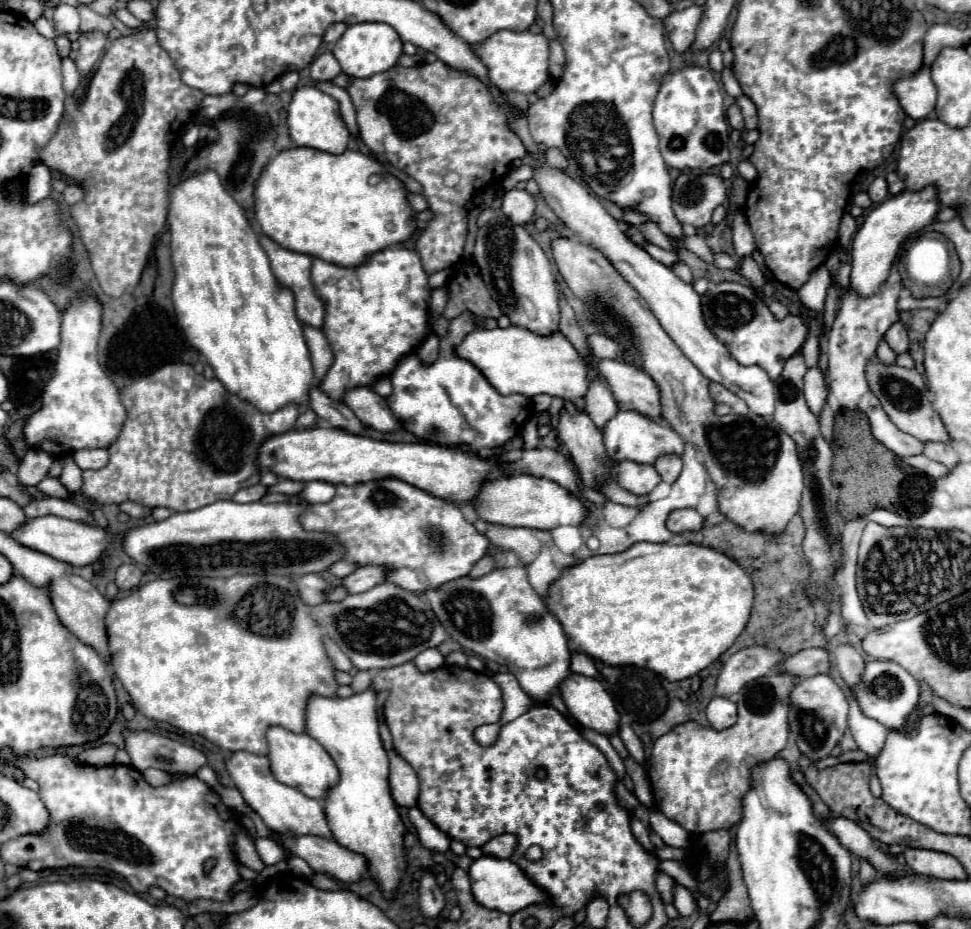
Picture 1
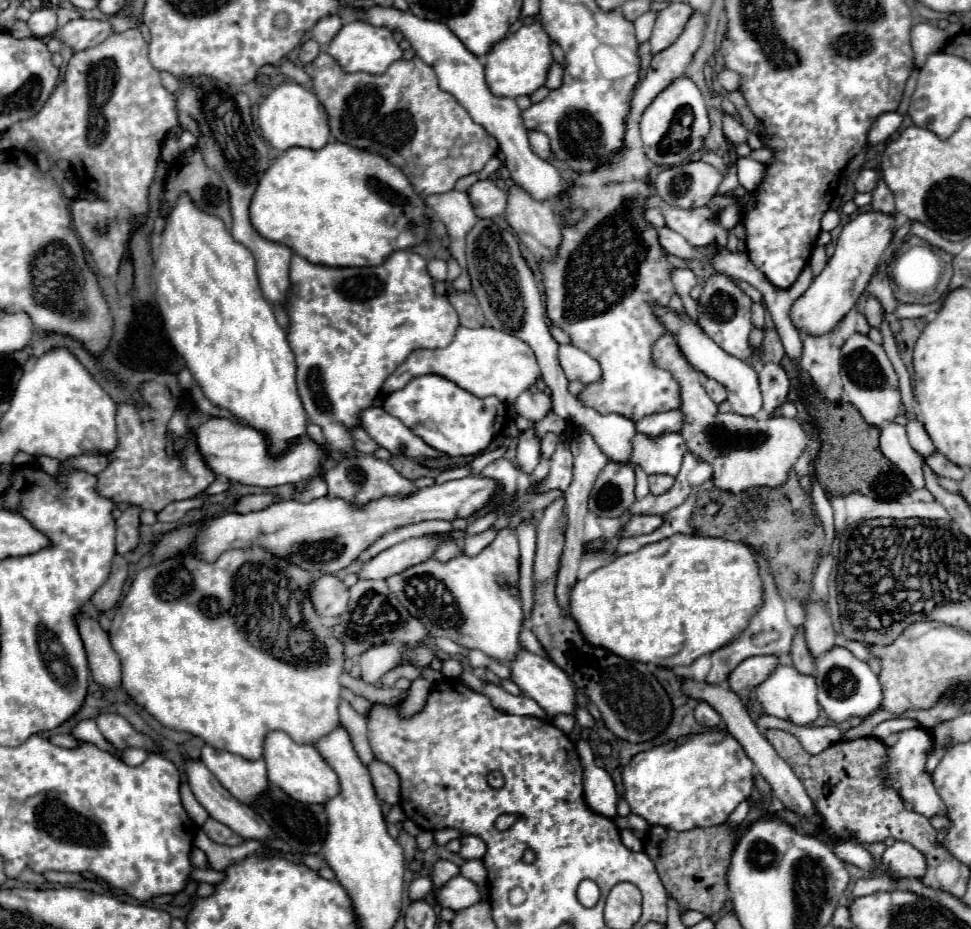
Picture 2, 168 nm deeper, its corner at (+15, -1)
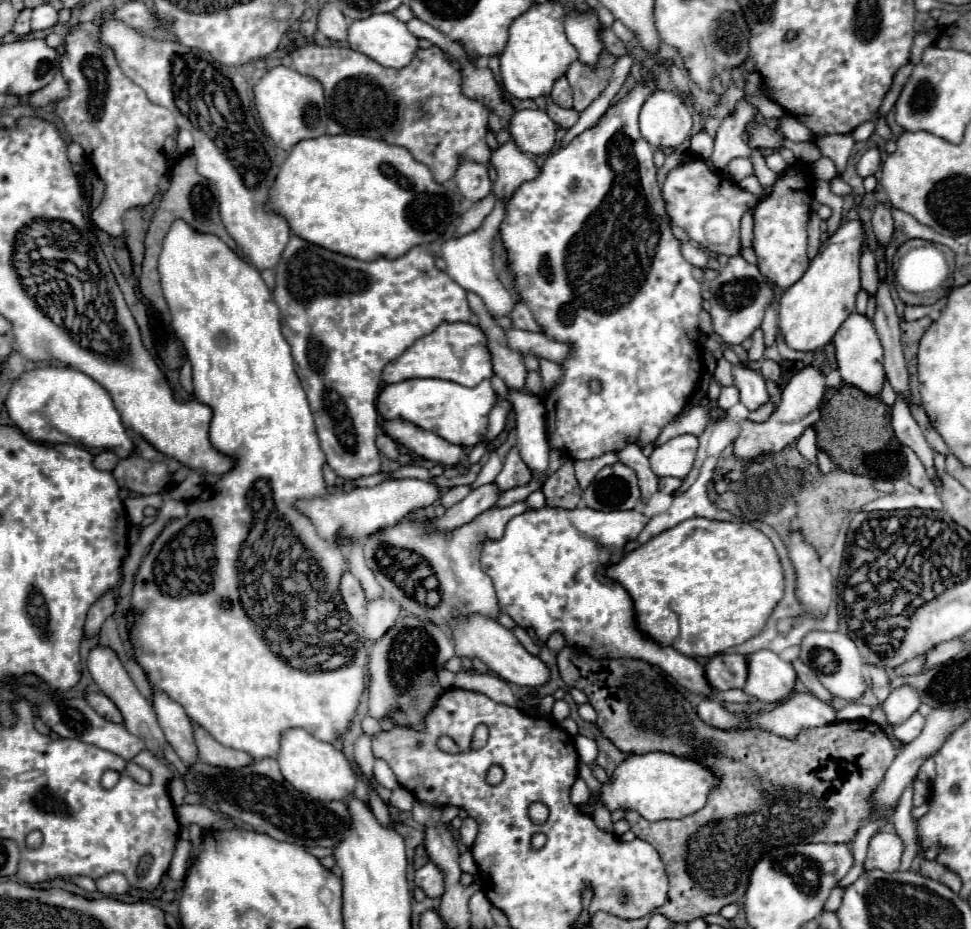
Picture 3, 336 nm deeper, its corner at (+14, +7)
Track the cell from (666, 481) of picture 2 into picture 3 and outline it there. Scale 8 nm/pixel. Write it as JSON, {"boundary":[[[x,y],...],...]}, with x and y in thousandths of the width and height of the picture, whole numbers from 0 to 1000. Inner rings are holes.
{"boundary":[[[693,512],[679,515],[679,527],[685,532],[693,532],[693,527],[697,527],[699,523],[701,523],[701,515],[693,515]]]}

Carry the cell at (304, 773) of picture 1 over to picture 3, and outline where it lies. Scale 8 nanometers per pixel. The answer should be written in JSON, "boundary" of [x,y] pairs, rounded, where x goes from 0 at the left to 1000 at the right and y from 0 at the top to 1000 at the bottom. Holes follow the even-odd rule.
{"boundary":[[[298,784],[289,792],[289,807],[285,814],[291,837],[308,853],[318,855],[331,863],[339,863],[343,859],[353,861],[357,855],[366,850],[366,833],[359,825],[359,818],[353,809],[345,807],[343,801],[331,799],[322,794],[318,788],[310,784]]]}

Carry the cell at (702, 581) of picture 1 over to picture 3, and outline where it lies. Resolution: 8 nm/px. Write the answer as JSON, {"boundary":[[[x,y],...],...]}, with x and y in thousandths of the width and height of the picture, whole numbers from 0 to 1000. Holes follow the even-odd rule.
{"boundary":[[[712,558],[712,560],[705,560],[705,562],[697,564],[697,566],[691,568],[691,571],[681,573],[679,577],[670,579],[670,581],[664,583],[662,588],[658,588],[658,590],[650,592],[648,596],[644,596],[635,607],[627,609],[627,611],[623,614],[623,620],[629,622],[629,624],[635,624],[635,626],[648,637],[648,642],[652,644],[654,672],[656,672],[656,678],[658,678],[664,687],[677,691],[679,695],[693,695],[695,689],[697,689],[697,700],[699,700],[701,704],[708,704],[708,706],[714,706],[714,708],[718,708],[718,706],[724,706],[724,708],[726,708],[726,706],[743,704],[745,700],[749,700],[749,698],[753,698],[753,695],[759,695],[759,693],[771,689],[775,682],[782,682],[782,680],[786,678],[792,661],[796,659],[798,650],[800,650],[800,648],[804,646],[804,642],[806,642],[806,614],[804,614],[804,607],[802,607],[802,601],[800,601],[800,594],[798,594],[794,581],[792,581],[786,573],[778,571],[778,568],[771,566],[771,564],[738,562],[738,560],[728,560],[728,558]]]}

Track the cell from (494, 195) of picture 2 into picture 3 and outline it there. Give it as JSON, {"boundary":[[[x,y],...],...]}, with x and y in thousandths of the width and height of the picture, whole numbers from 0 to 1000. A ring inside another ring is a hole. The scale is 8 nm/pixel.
{"boundary":[[[477,172],[471,187],[469,187],[469,196],[473,196],[473,205],[475,209],[485,215],[487,220],[497,215],[499,211],[506,209],[506,194],[502,187],[502,179],[491,177],[491,174],[483,174]]]}

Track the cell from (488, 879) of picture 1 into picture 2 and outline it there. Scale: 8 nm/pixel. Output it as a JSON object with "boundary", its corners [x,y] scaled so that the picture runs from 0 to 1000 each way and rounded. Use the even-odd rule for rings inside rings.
{"boundary":[[[476,941],[463,945],[449,962],[449,971],[455,977],[476,980],[501,967],[501,958],[494,958],[486,947],[478,945]]]}

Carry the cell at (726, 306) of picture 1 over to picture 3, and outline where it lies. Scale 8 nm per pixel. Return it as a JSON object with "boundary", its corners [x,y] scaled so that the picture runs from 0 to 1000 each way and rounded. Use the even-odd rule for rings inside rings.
{"boundary":[[[757,273],[751,278],[749,286],[743,288],[740,297],[732,301],[730,306],[732,314],[732,344],[734,344],[734,357],[743,362],[747,370],[763,370],[767,364],[775,360],[775,355],[784,349],[788,329],[796,323],[796,312],[792,310],[788,297],[782,293],[780,286],[771,284],[763,273]]]}

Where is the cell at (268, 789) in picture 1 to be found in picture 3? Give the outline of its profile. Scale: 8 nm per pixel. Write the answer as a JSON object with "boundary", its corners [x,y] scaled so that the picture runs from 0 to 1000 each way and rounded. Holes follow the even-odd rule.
{"boundary":[[[211,784],[201,786],[201,801],[205,807],[205,816],[215,825],[246,829],[248,825],[261,822],[261,816],[254,809],[228,803]]]}

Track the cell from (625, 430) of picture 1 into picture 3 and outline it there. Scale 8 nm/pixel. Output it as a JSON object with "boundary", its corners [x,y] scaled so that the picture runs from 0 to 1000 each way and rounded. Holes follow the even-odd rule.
{"boundary":[[[701,467],[677,480],[668,491],[668,499],[677,512],[705,515],[705,510],[714,502],[716,487],[718,487],[718,469]]]}

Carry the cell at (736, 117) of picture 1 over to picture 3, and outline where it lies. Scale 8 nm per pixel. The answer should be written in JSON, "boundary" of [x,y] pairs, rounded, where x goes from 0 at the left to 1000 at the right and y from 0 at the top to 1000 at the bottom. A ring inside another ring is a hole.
{"boundary":[[[775,133],[771,138],[771,157],[773,159],[804,159],[806,149],[790,133]]]}

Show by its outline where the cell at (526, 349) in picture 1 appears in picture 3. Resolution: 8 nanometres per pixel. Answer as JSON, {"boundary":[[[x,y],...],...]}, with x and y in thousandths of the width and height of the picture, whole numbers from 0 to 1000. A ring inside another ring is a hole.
{"boundary":[[[485,347],[454,349],[446,360],[429,366],[413,385],[401,390],[394,398],[394,411],[407,413],[421,407],[456,407],[475,416],[491,416],[510,405],[499,357]]]}

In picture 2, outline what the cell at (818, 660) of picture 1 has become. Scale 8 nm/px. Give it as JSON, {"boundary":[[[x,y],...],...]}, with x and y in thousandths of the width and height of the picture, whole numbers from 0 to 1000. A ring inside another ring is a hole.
{"boundary":[[[774,706],[774,708],[768,708],[750,728],[750,736],[762,751],[770,751],[772,745],[777,745],[777,741],[783,734],[787,734],[787,730],[791,730],[791,726],[795,726],[799,715],[801,715],[799,706]]]}

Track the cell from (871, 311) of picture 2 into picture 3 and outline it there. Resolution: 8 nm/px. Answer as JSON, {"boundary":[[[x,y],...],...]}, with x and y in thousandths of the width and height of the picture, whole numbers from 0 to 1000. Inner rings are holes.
{"boundary":[[[891,265],[887,273],[887,308],[895,319],[903,316],[905,310],[905,297],[903,297],[903,286],[901,286],[901,273]]]}

